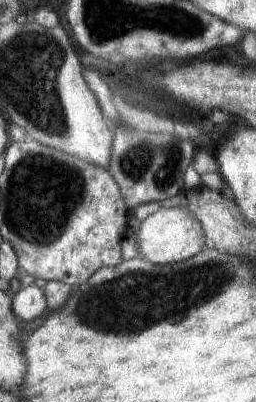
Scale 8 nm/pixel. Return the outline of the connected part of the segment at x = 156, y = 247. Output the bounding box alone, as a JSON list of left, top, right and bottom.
[138,208,205,266]

